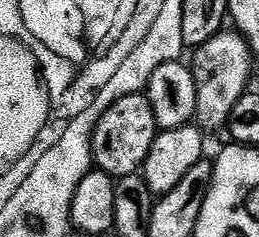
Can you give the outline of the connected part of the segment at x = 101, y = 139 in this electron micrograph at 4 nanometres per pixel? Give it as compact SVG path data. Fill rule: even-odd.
M145 92L124 95L124 99L112 103L112 107L108 107L96 123L94 134L90 137L93 164L115 179L138 173L148 159L148 151L152 151L152 143L159 132L149 96Z

